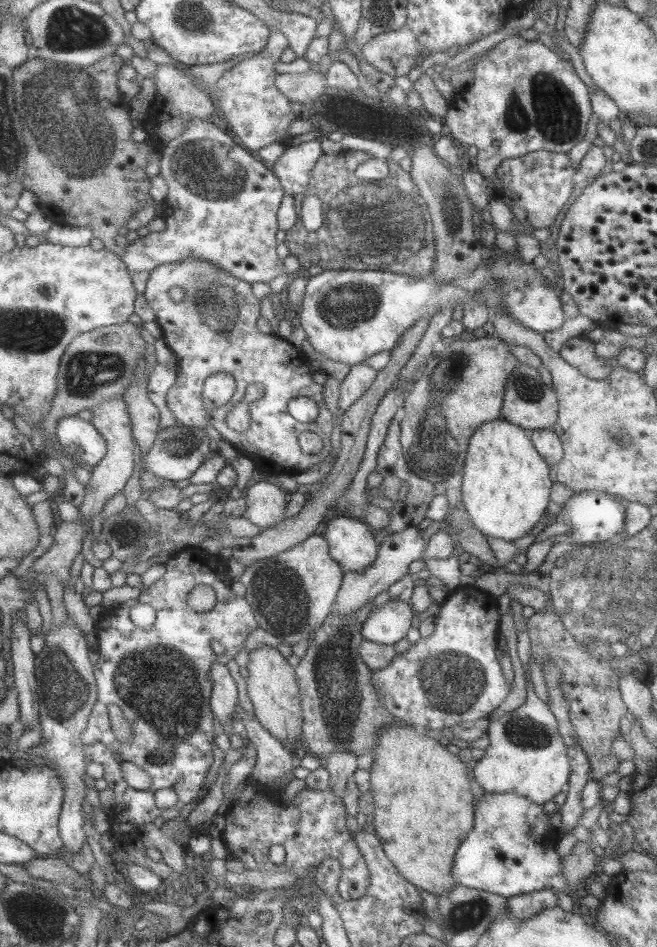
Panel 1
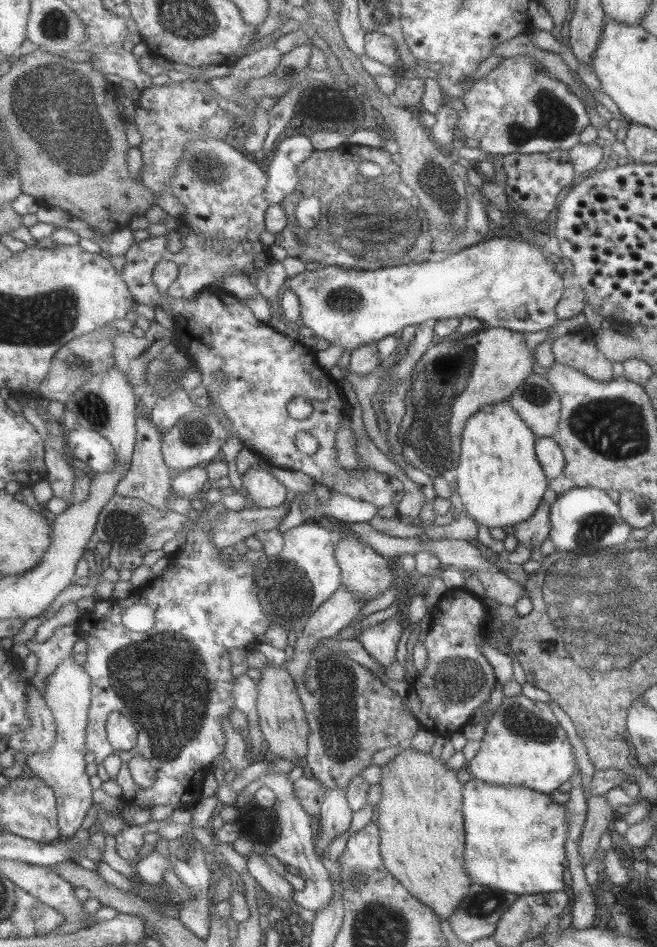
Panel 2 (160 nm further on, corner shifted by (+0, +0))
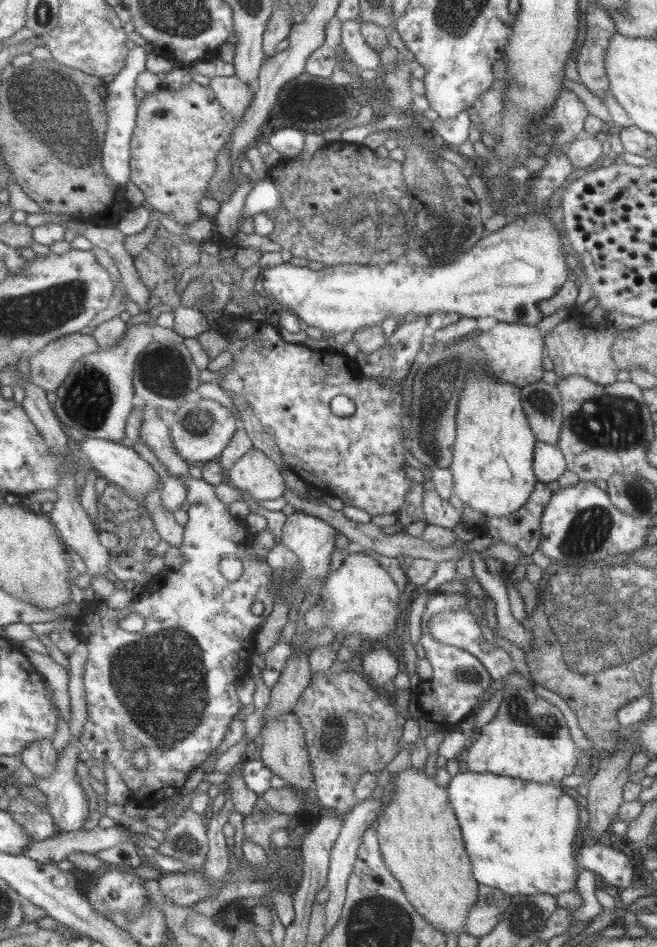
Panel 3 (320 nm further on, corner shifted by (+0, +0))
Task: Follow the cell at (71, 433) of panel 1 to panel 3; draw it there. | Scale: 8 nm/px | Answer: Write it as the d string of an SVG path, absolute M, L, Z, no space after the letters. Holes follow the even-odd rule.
M85 437L81 441L81 446L97 475L103 476L111 484L120 486L129 496L142 499L145 494L162 484L159 472L147 460L143 460L133 447L124 445L122 442L95 437Z

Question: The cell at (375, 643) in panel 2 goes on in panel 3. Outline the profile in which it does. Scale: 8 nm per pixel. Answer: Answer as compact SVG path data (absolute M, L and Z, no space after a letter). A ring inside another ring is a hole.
M372 647L362 660L364 678L369 679L376 688L382 688L389 680L392 681L399 670L397 660L388 649Z

